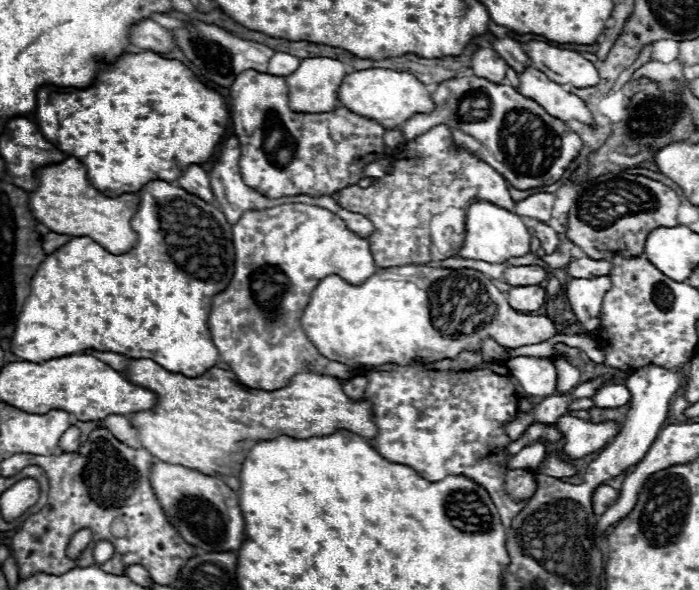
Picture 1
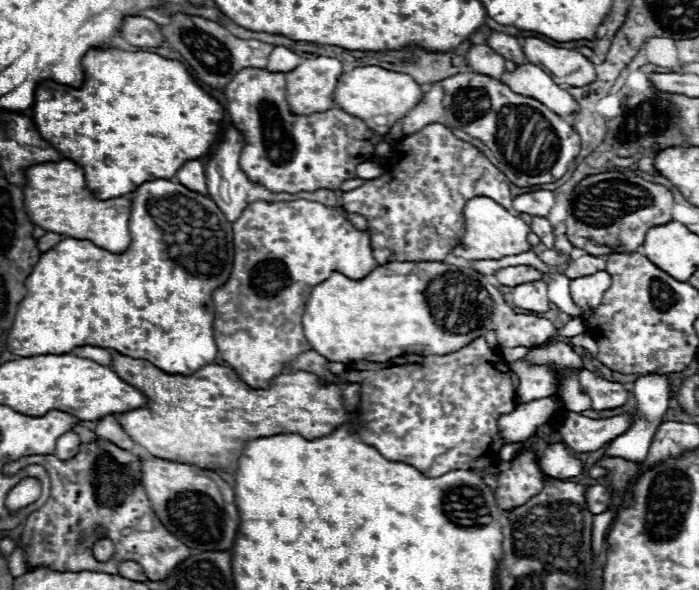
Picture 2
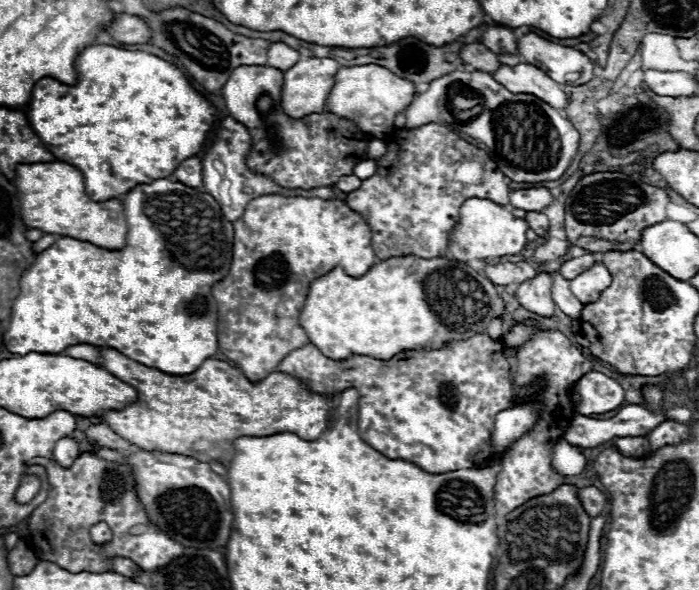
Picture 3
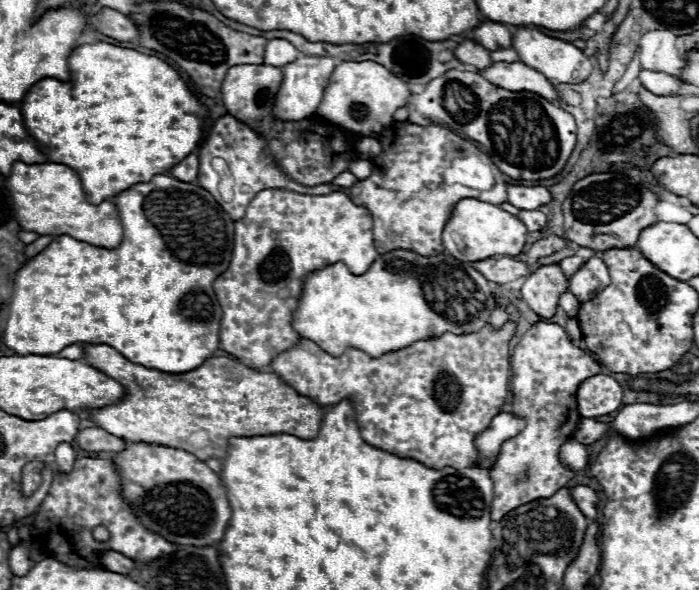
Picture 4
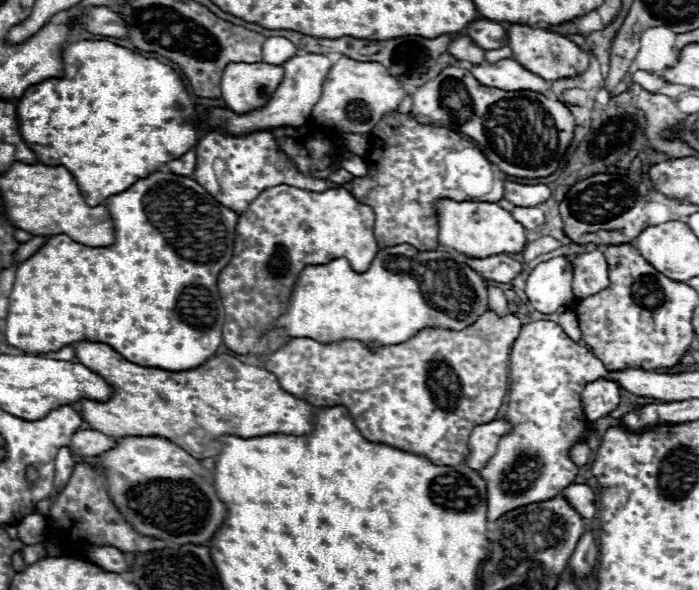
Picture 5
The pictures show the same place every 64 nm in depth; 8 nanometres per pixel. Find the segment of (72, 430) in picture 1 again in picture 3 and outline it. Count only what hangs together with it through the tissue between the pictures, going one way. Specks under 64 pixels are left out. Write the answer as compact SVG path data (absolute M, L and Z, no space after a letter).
M62 438L54 446L54 460L64 468L70 468L78 454L78 442L74 438Z

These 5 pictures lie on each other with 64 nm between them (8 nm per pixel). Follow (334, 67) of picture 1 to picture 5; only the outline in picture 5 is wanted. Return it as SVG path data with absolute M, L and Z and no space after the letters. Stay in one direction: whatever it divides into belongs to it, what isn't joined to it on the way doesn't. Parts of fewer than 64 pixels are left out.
M312 52L296 54L296 56L292 56L290 60L286 60L282 64L282 68L284 68L282 84L278 84L278 88L274 90L274 94L270 96L270 100L264 108L252 110L248 114L236 114L230 108L208 108L206 118L204 118L204 126L208 126L210 130L220 128L222 132L234 134L234 136L260 132L260 130L282 128L282 126L300 128L300 126L306 124L314 104L318 102L318 98L322 94L322 80L326 78L326 72L330 70L330 64L332 62L324 54L312 54Z

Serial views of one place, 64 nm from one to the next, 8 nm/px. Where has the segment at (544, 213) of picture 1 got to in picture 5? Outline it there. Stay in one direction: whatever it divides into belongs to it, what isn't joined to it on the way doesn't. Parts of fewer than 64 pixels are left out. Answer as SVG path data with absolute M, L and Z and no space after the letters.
M504 182L504 198L508 202L512 202L514 206L536 206L536 204L542 204L546 202L548 198L552 196L550 188L546 184L534 184L534 186L528 186L528 184L516 184L516 182Z

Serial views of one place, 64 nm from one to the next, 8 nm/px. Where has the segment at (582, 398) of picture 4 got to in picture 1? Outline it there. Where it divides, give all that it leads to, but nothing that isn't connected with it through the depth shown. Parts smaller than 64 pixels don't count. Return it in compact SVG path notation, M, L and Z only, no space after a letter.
M604 384L598 388L592 400L594 400L594 406L598 408L618 408L628 404L630 390L624 384Z

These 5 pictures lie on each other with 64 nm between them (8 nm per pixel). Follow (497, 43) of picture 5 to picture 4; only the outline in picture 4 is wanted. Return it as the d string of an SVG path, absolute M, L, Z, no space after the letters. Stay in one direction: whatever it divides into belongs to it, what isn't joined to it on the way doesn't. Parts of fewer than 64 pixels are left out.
M482 22L472 30L472 40L486 50L500 50L512 46L512 34L500 22Z

